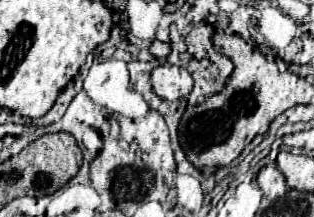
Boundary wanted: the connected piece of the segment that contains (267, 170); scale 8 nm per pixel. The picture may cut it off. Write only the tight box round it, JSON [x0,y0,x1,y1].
[258,164,286,200]

